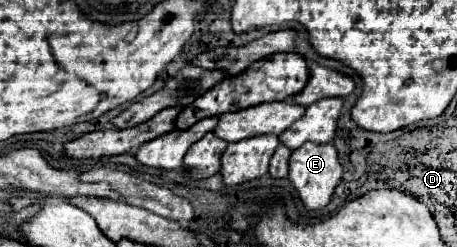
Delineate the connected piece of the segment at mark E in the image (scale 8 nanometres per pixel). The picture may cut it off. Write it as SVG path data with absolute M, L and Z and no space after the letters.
M312 142L302 144L290 156L290 174L288 174L288 178L296 186L298 196L300 196L300 200L304 202L304 206L308 210L324 208L330 202L330 196L332 196L338 180L342 178L342 166L338 162L336 148L332 144L312 144Z

